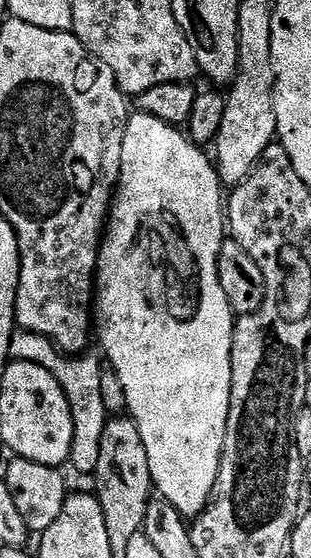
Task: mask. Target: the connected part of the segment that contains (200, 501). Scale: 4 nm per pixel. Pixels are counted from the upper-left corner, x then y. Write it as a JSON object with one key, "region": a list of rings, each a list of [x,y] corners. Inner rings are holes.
{"region":[[[135,112],[126,122],[118,185],[111,200],[108,228],[105,230],[98,250],[98,272],[92,306],[92,325],[96,330],[96,341],[102,344],[102,349],[106,352],[107,359],[110,360],[107,361],[109,368],[114,369],[116,375],[120,375],[120,383],[124,383],[129,416],[138,425],[140,437],[144,441],[144,447],[147,448],[153,488],[187,519],[193,519],[206,510],[206,501],[212,495],[212,487],[220,471],[230,410],[232,335],[236,320],[236,314],[228,303],[228,295],[224,295],[224,287],[220,287],[220,275],[218,274],[218,252],[224,240],[224,193],[222,197],[224,186],[218,180],[215,162],[211,158],[209,161],[202,153],[205,152],[195,145],[181,128],[164,123],[152,115]]]}

